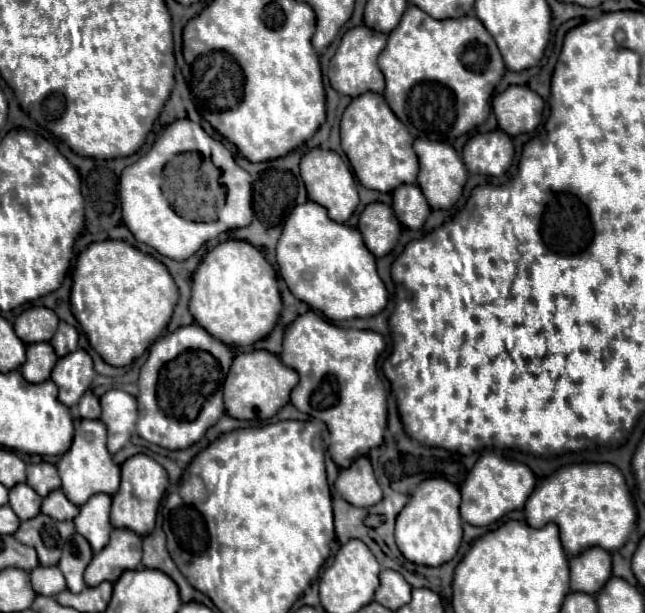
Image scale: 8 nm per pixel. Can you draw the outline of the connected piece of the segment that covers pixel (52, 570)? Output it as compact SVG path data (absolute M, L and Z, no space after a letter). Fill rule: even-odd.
M40 565L34 571L30 571L30 581L32 581L34 591L38 595L46 595L46 597L56 597L60 591L66 589L66 579L58 567Z

